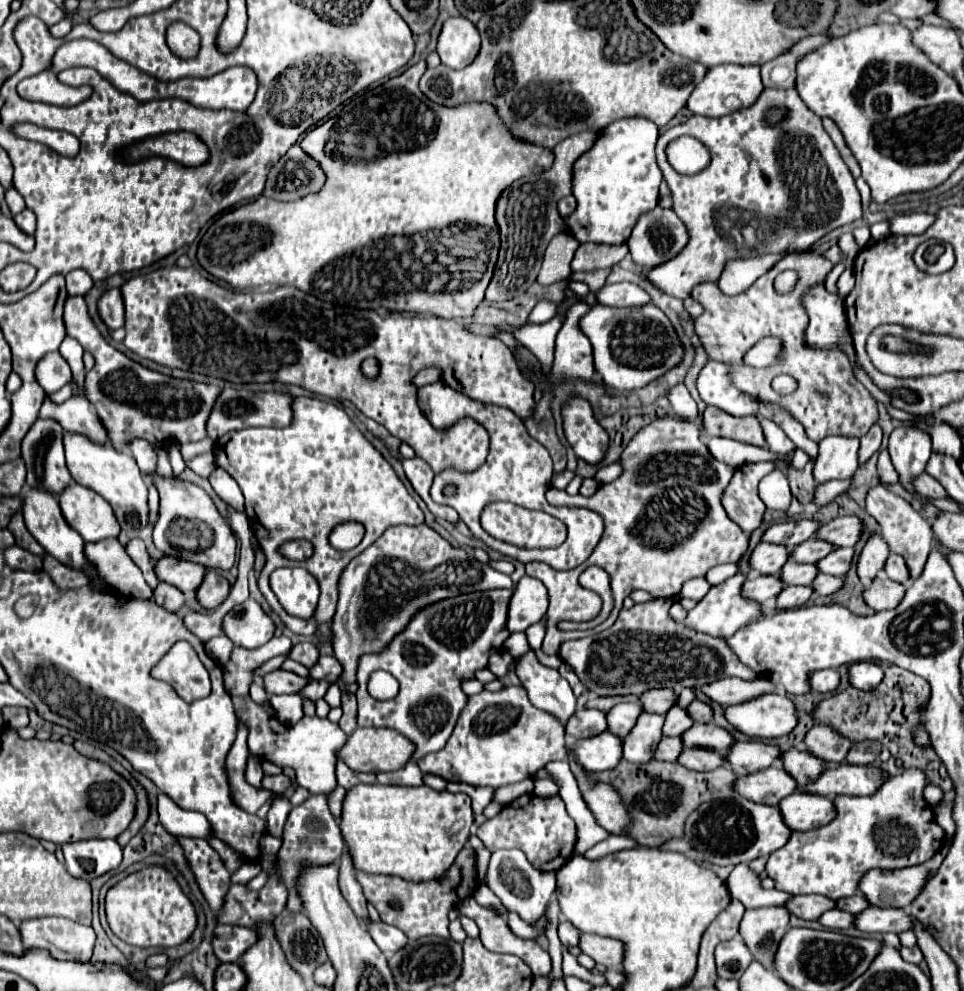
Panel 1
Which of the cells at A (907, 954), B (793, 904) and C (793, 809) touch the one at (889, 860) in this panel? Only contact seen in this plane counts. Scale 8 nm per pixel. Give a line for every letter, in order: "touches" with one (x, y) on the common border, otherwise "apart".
A: apart
B: touches (815, 894)
C: touches (819, 826)

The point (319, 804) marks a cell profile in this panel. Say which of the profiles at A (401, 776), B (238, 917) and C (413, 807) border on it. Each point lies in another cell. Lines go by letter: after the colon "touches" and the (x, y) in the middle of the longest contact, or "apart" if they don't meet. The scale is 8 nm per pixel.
A: apart
B: touches (286, 891)
C: touches (341, 835)

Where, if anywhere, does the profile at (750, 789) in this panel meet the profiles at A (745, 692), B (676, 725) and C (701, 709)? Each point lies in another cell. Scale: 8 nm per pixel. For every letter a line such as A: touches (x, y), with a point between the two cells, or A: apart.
A: apart
B: apart
C: apart

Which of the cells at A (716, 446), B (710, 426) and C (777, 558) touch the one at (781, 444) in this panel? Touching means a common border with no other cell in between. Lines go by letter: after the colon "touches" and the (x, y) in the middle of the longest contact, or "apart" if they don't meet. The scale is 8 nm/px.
A: touches (774, 452)
B: touches (761, 430)
C: apart

